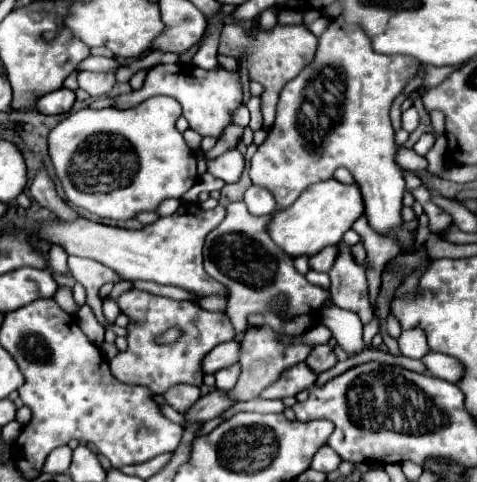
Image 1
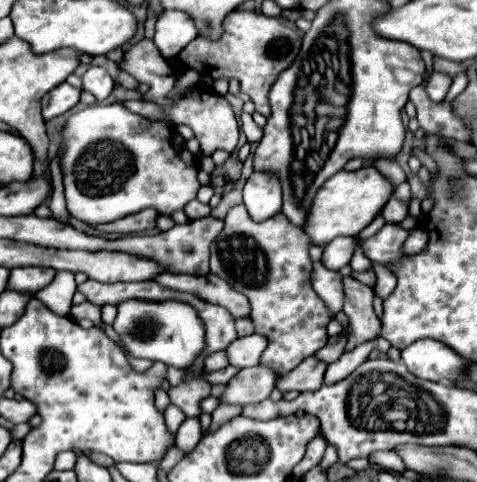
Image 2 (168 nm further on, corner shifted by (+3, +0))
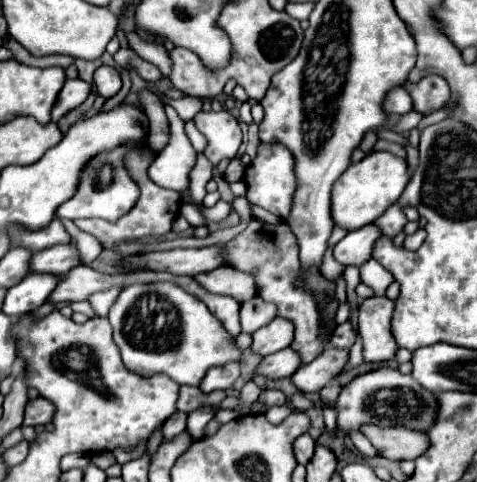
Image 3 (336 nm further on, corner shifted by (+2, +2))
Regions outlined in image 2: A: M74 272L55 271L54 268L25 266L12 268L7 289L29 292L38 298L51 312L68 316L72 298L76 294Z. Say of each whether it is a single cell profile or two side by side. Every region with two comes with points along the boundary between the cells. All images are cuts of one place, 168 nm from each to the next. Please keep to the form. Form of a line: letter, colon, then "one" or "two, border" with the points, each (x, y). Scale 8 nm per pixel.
A: two, border (56, 271), (52, 279), (34, 295)

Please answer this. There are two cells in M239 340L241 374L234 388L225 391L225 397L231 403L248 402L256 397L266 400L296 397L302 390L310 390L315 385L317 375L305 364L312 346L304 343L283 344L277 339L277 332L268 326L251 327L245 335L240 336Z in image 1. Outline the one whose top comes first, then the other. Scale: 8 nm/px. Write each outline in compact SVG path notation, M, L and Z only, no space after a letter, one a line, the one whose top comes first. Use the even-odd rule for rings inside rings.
M268 326L251 327L245 334L240 336L239 364L241 364L241 374L237 384L230 391L225 391L225 397L231 403L248 402L259 397L260 392L269 384L279 378L281 372L285 372L289 366L305 362L312 346L304 343L287 345L277 339L277 332Z
M299 362L299 364L289 366L285 372L281 372L274 383L269 384L260 392L259 397L266 400L296 397L302 390L310 390L315 385L316 377L316 373L307 368L305 362Z

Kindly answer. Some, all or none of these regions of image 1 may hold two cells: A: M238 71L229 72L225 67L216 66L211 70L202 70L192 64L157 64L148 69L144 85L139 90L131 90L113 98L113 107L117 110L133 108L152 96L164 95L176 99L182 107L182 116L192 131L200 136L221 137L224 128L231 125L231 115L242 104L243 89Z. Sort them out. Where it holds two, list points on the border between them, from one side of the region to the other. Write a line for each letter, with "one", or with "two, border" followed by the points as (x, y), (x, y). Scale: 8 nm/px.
A: one

